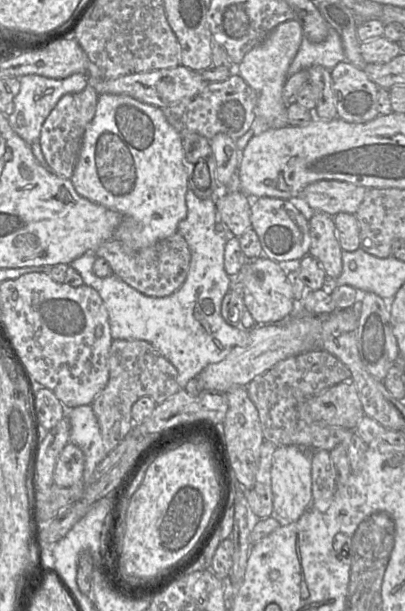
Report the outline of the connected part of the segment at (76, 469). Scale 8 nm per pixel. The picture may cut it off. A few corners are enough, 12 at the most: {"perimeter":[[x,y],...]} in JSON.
{"perimeter":[[69,442],[61,451],[53,482],[61,488],[81,481],[84,455]]}

